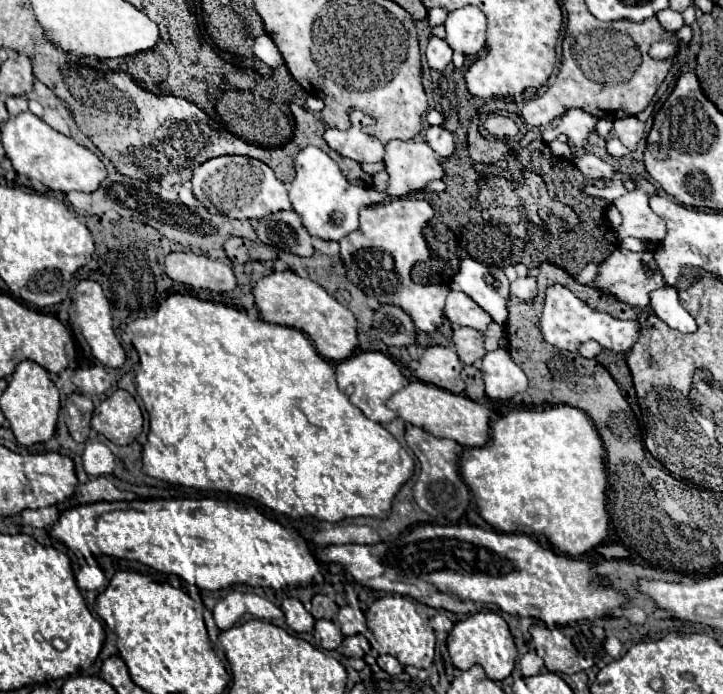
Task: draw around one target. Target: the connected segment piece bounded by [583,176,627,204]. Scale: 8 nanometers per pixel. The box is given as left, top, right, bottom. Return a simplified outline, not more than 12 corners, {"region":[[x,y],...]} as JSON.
{"region":[[621,178],[609,182],[609,186],[585,186],[587,196],[605,198],[613,204],[627,192]]}

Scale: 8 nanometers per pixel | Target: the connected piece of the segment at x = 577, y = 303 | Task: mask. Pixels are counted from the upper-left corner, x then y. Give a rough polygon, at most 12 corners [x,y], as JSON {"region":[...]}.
{"region":[[561,284],[547,288],[545,342],[577,352],[595,340],[627,352],[639,322],[593,310]]}

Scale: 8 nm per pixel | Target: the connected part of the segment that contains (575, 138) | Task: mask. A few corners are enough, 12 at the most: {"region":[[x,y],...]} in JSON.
{"region":[[571,108],[542,134],[548,144],[559,134],[571,142],[569,160],[589,146],[599,118]]}

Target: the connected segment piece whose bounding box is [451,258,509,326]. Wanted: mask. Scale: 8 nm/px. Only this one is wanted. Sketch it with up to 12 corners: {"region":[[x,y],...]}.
{"region":[[467,258],[451,282],[497,324],[507,322],[501,268]]}

